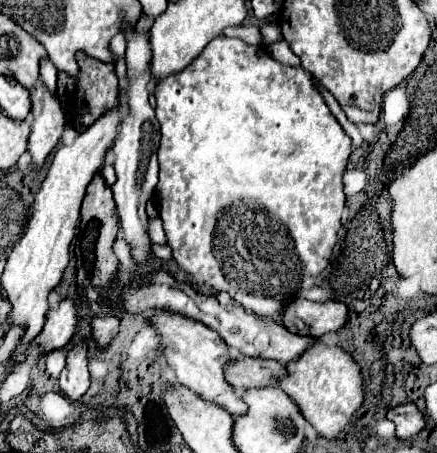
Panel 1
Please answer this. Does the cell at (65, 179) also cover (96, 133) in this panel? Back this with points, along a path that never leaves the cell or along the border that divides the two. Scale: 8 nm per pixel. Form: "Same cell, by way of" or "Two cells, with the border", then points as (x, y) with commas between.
Same cell, by way of (69, 161)

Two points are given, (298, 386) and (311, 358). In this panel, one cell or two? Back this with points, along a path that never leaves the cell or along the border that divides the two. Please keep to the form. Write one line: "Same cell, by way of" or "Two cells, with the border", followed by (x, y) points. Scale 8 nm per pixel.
Same cell, by way of (310, 373)

